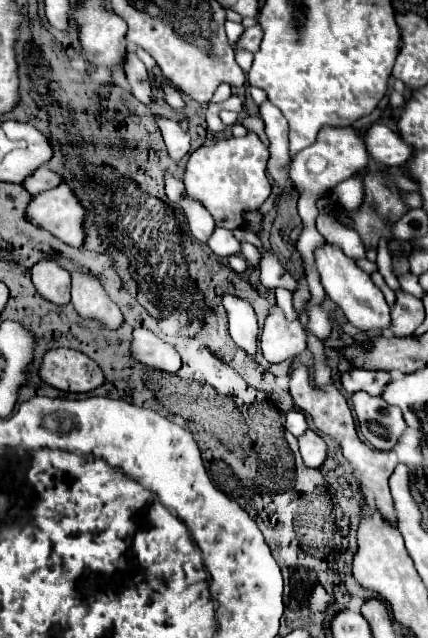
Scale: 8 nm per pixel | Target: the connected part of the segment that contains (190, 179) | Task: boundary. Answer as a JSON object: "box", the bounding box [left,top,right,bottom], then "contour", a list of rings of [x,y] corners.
{"box":[182,130,272,230],"contour":[[[248,130],[244,138],[230,138],[228,142],[216,142],[210,148],[198,148],[190,154],[182,176],[186,194],[196,200],[202,200],[202,204],[214,216],[218,226],[228,230],[242,228],[242,210],[260,208],[270,196],[272,188],[266,176],[266,160],[268,148],[252,130]]]}

